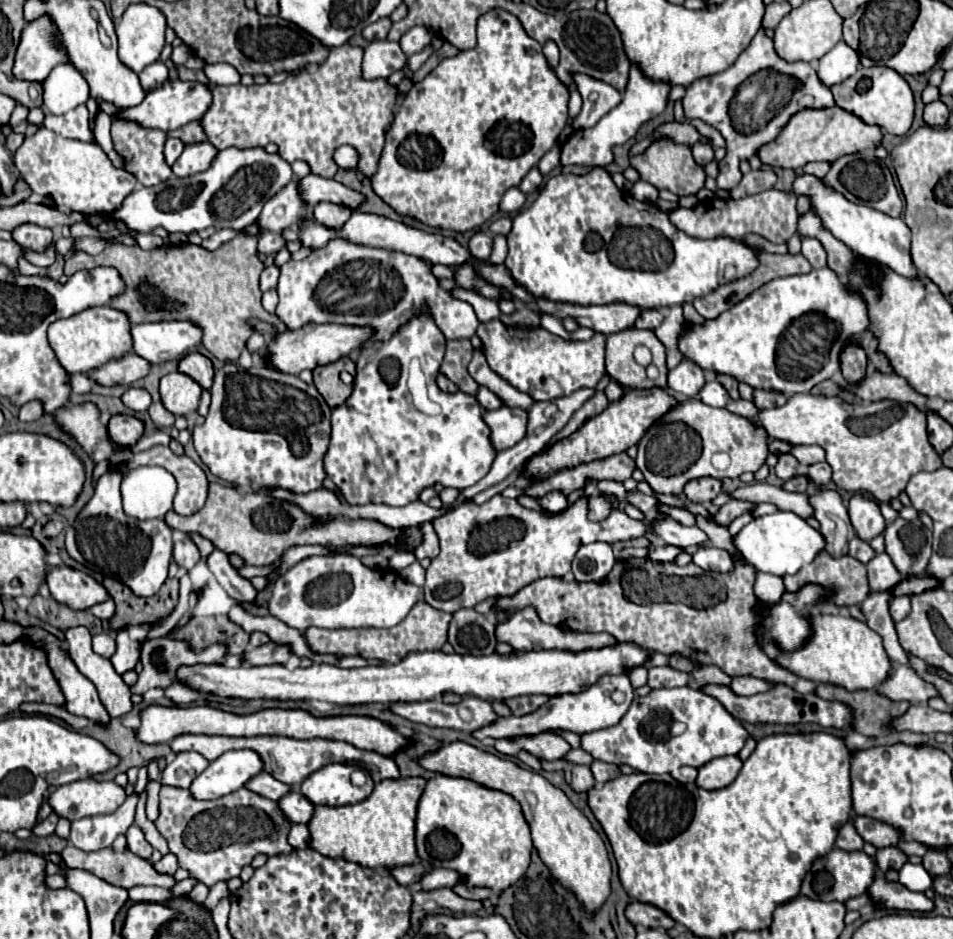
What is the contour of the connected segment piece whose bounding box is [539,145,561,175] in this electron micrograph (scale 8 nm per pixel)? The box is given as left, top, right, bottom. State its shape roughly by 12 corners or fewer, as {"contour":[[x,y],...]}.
{"contour":[[559,145],[539,161],[539,171],[547,175],[559,165]]}

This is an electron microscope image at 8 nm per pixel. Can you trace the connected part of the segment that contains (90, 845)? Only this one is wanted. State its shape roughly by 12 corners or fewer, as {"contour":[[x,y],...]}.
{"contour":[[139,795],[111,815],[71,823],[69,841],[83,851],[111,847],[129,829]]}

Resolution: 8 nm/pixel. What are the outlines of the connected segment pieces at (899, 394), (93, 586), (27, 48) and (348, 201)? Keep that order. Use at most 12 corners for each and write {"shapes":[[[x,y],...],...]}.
{"shapes":[[[867,367],[861,385],[847,387],[865,403],[899,401],[931,411],[907,379]],[[59,565],[47,571],[51,595],[71,609],[109,597],[91,575]],[[47,17],[25,23],[13,75],[41,83],[67,63]],[[317,177],[299,181],[309,207],[321,201],[357,209],[363,195],[339,181]]]}

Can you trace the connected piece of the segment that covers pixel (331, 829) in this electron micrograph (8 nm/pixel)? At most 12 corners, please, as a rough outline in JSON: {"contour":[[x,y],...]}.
{"contour":[[423,777],[315,807],[311,847],[371,869],[417,861]]}

